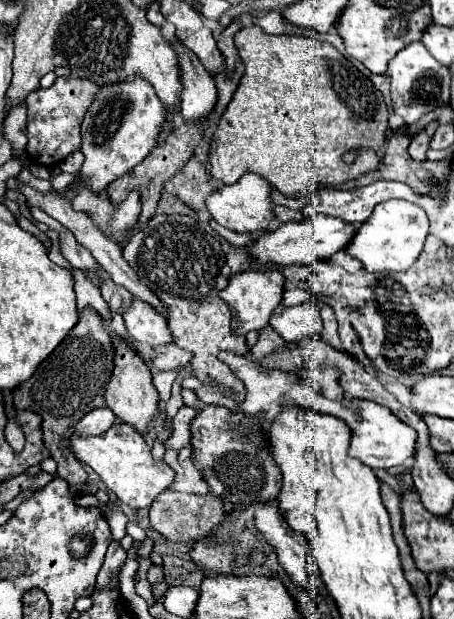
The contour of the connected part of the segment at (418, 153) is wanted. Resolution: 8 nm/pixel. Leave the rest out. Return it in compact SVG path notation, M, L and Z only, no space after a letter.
M430 123L424 131L420 131L416 137L412 137L410 141L410 147L408 147L408 153L412 155L412 159L418 159L418 161L424 161L426 159L426 151L428 151L428 143L430 143L430 137L434 135L438 123Z

